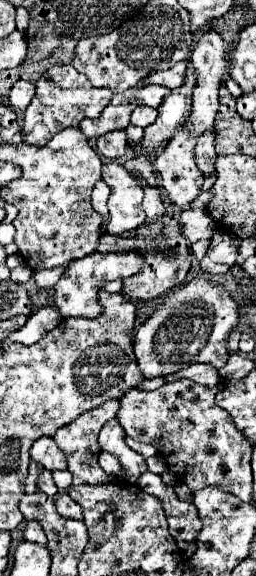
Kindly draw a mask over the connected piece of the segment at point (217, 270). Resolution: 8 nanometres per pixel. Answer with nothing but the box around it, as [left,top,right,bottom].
[201,256,229,276]

